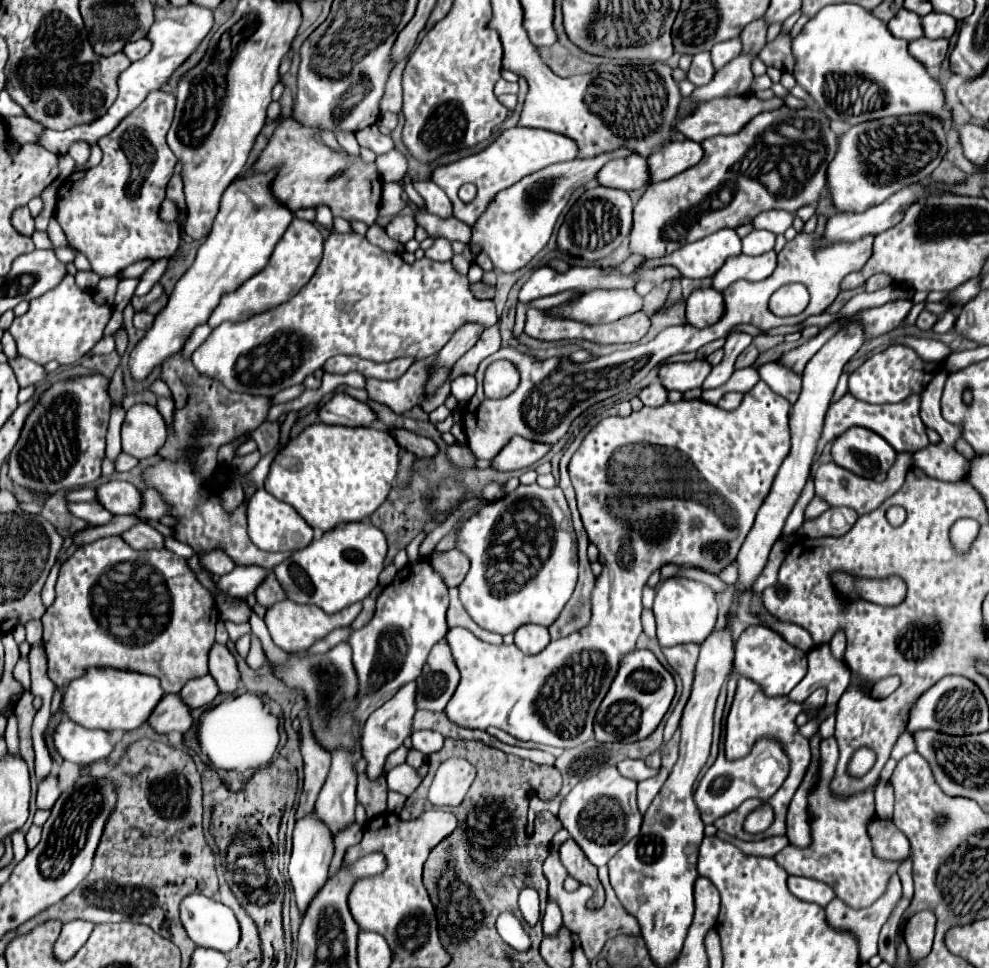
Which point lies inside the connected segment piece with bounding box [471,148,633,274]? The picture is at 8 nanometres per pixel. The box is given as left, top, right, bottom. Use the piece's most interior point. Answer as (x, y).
(517, 224)

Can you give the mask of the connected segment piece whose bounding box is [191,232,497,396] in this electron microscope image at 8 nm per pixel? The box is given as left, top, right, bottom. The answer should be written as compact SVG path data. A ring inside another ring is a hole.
M333 232L325 240L325 252L317 272L297 296L249 320L223 322L193 352L191 362L197 372L221 382L231 392L273 396L283 388L301 384L305 376L323 368L323 364L337 354L353 354L373 362L389 362L401 356L413 356L415 362L425 360L437 354L463 324L493 326L497 324L497 312L493 300L477 300L473 296L467 276L459 276L451 262L423 258L415 260L415 264L407 264L399 254L383 252L369 244L361 234Z

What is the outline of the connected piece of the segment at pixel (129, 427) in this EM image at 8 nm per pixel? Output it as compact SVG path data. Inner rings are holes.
M135 404L129 408L121 428L121 440L123 452L137 460L155 456L167 440L167 426L157 408L149 404Z

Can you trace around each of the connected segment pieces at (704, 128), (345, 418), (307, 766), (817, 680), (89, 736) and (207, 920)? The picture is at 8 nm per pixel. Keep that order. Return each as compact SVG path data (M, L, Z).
M735 96L735 98L717 98L717 100L709 100L697 106L697 110L683 118L677 124L677 130L685 134L685 138L695 140L695 142L703 142L705 138L717 136L717 134L735 134L739 130L745 128L745 124L749 124L749 120L753 120L753 116L767 112L767 110L779 110L783 108L785 102L783 98L771 98L771 100L759 100L755 96Z
M335 394L319 410L319 418L325 424L339 426L373 426L377 422L377 414L369 408L369 404L359 402L349 394Z
M309 720L301 722L301 754L304 762L304 784L298 799L296 820L313 810L331 764L331 754L321 748L317 740L313 740L313 732L309 732Z
M823 644L823 646L815 646L809 654L807 654L807 660L809 660L809 672L807 676L793 688L793 692L789 692L789 698L795 700L795 702L803 702L811 692L815 692L817 688L824 688L827 692L826 705L836 705L841 698L842 694L849 686L849 668L843 660L835 660L829 652L829 646Z
M65 720L57 726L53 734L57 752L75 764L93 762L99 758L107 758L113 752L113 744L109 740L109 732L105 730L87 730L71 720Z
M191 894L181 902L181 922L189 938L201 948L231 952L241 940L233 910L203 894Z

